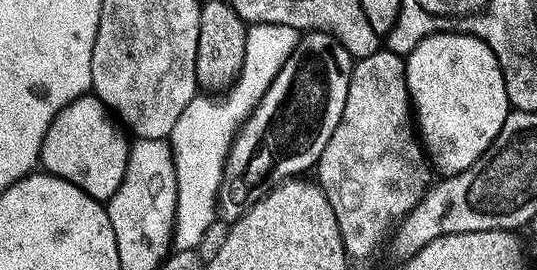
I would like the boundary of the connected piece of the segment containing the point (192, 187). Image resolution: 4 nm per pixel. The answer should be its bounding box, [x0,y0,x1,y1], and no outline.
[170,23,301,249]

